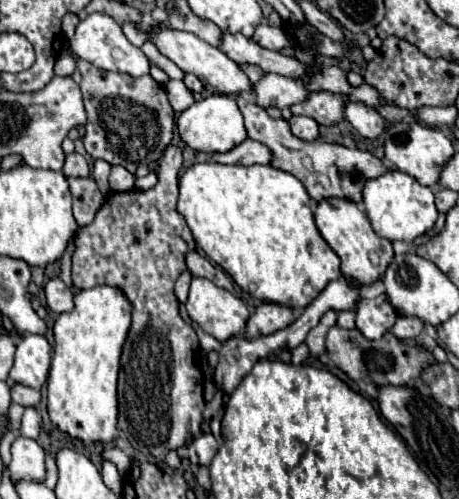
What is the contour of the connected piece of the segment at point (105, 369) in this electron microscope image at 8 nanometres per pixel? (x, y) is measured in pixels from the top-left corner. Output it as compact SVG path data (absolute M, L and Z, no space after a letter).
M95 285L75 293L75 309L61 313L53 325L55 345L49 371L49 417L71 437L111 443L117 431L117 373L121 349L131 327L131 301L121 289Z

